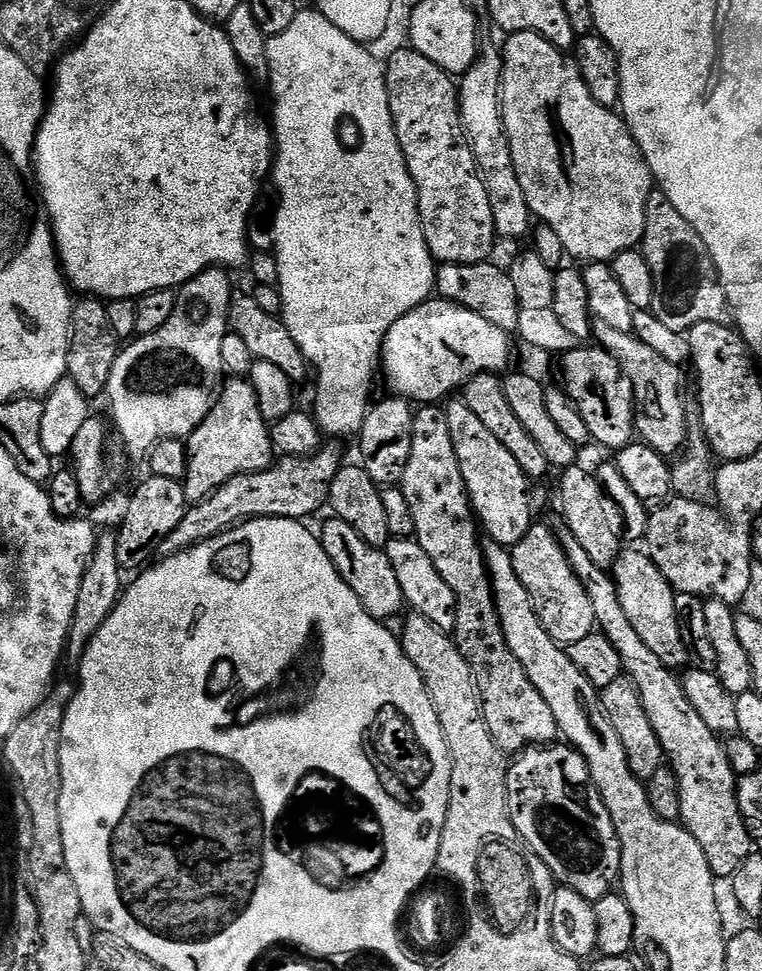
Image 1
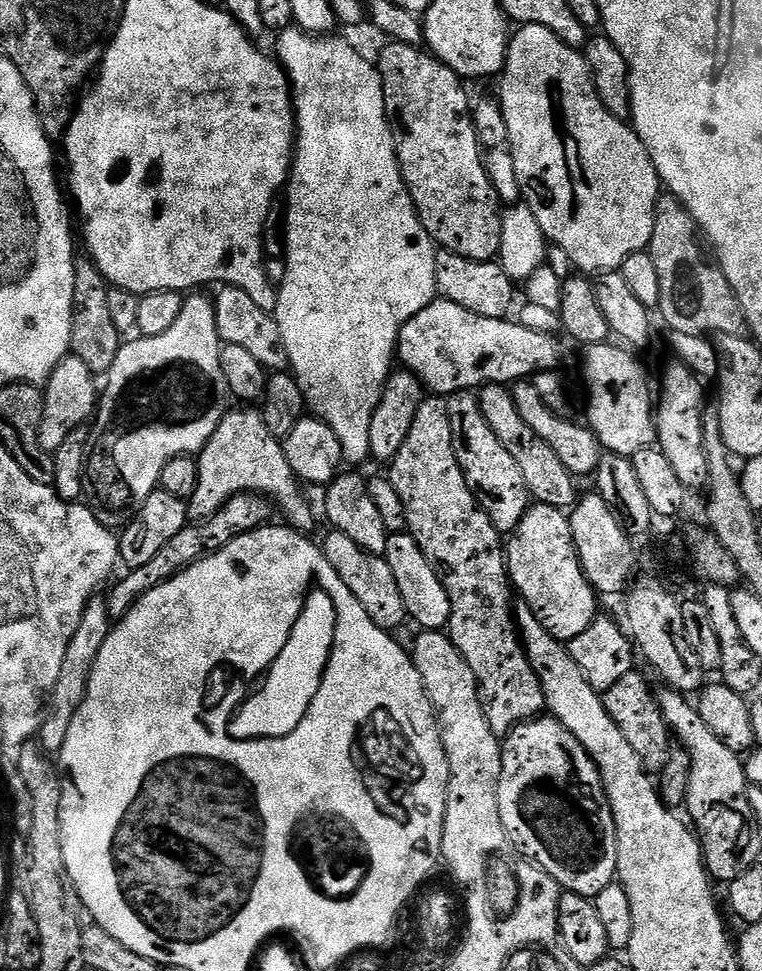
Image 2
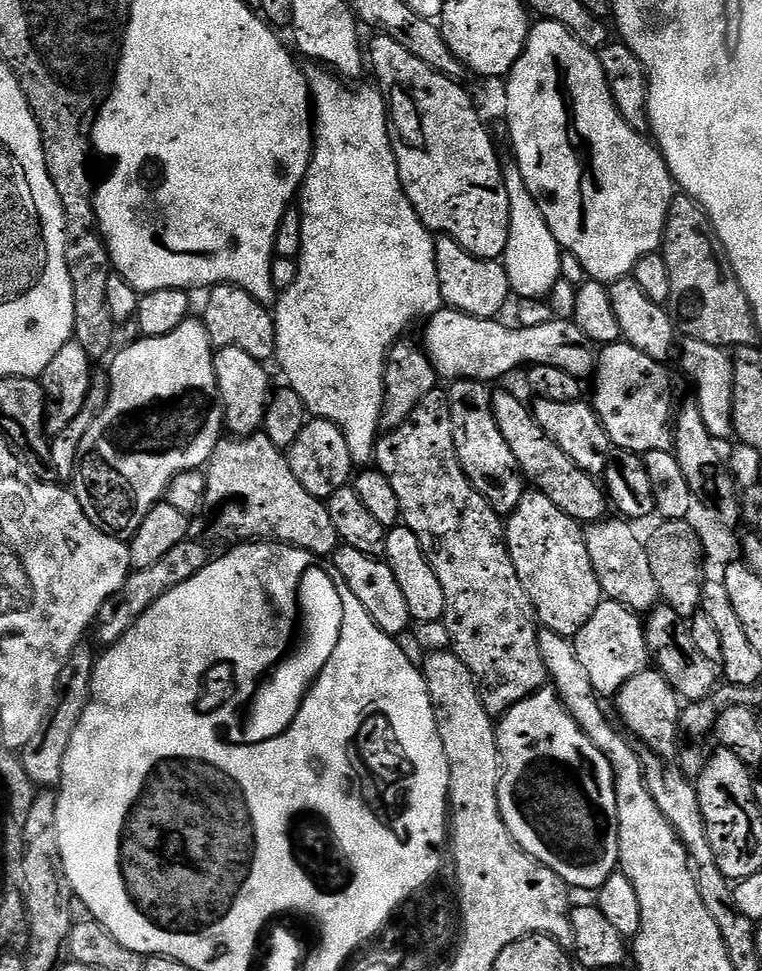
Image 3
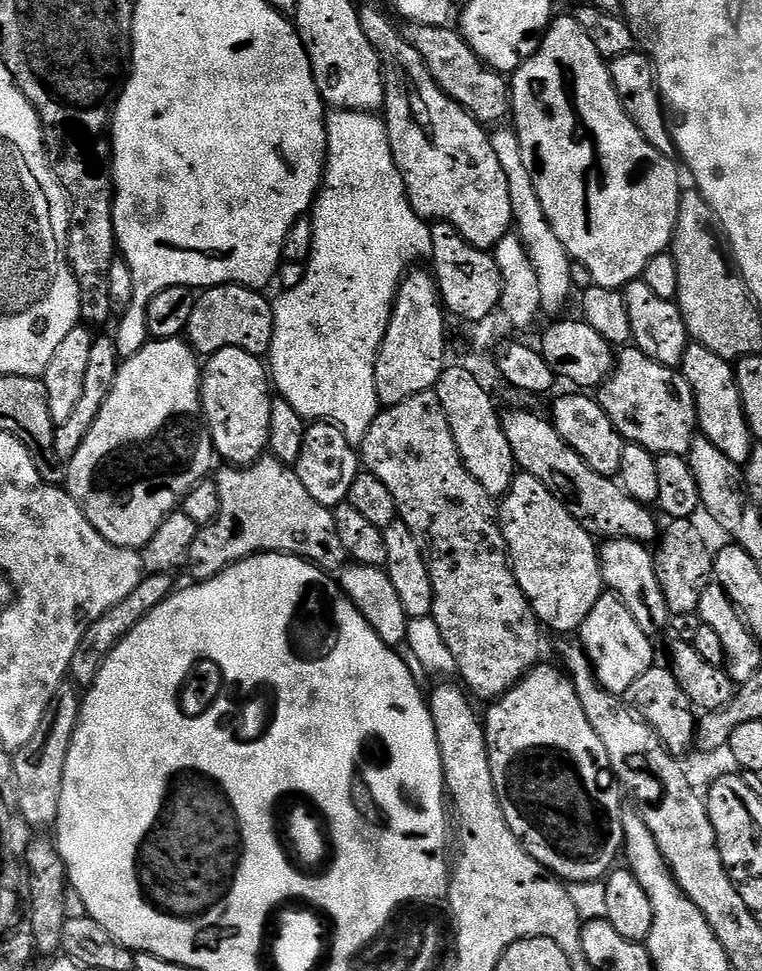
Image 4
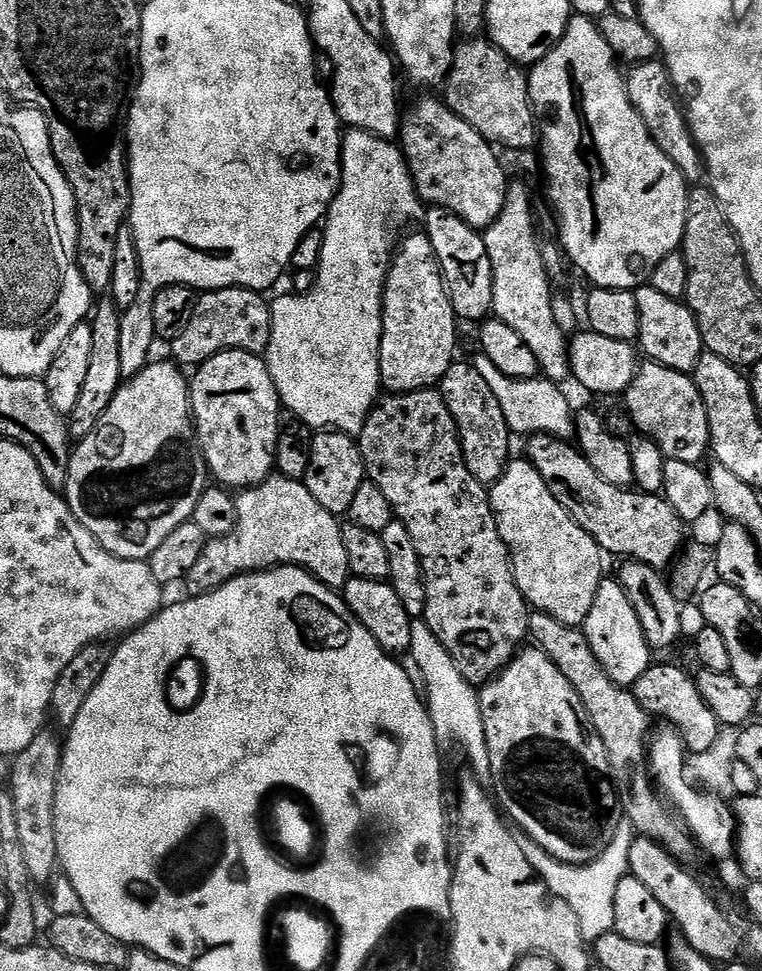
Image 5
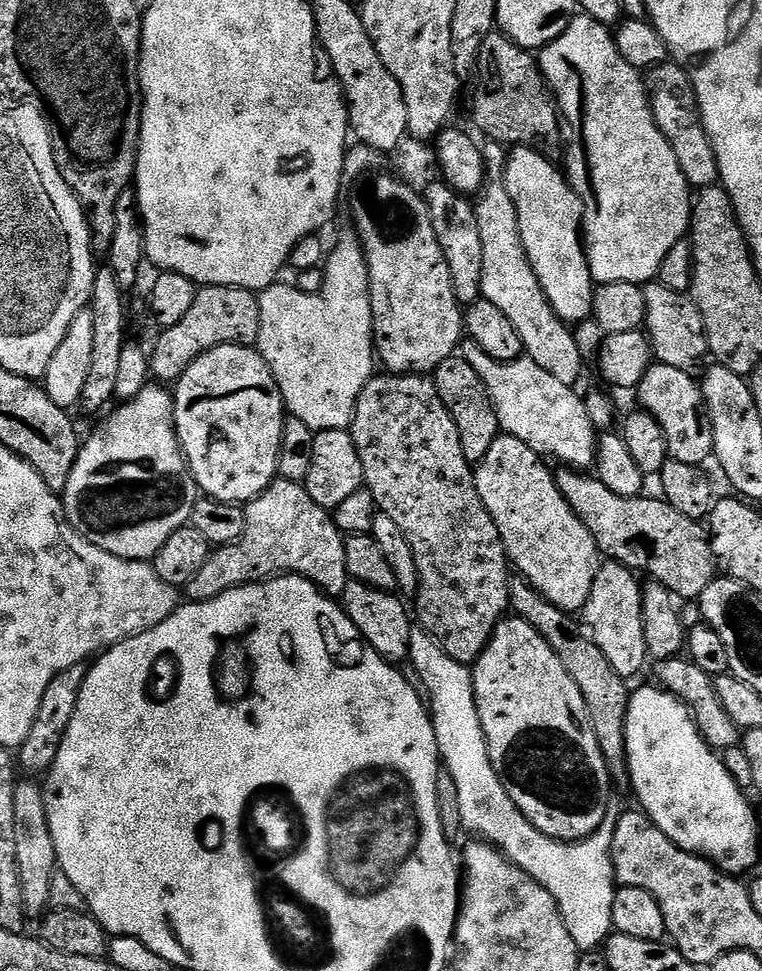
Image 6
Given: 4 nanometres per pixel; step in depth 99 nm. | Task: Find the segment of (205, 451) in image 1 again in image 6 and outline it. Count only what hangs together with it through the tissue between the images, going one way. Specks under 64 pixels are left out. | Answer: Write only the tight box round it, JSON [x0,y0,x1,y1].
[187,478,350,602]

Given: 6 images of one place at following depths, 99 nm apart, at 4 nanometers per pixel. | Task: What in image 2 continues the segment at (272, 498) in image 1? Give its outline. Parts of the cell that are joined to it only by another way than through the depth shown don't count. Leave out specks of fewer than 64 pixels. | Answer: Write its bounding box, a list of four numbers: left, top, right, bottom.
[107,494,274,622]

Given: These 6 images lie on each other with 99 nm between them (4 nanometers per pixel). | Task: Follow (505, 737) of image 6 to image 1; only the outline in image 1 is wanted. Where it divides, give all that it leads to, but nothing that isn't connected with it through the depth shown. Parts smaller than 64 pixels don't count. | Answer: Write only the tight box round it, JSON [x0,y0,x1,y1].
[508,742,620,902]

